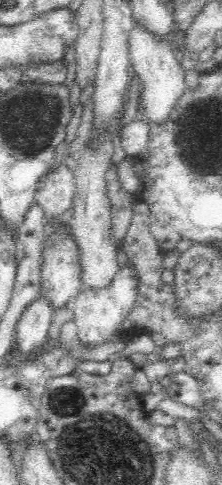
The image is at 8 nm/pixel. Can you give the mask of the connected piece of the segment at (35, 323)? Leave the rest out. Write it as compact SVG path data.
M39 296L25 308L16 325L16 340L19 352L27 358L34 356L47 342L47 334L56 314L53 302Z

